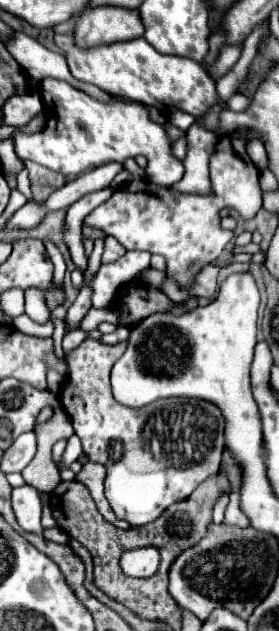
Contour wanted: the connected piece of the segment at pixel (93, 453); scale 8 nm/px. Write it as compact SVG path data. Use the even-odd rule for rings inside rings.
M85 339L77 349L65 353L69 375L59 397L71 417L75 435L81 439L83 453L89 461L107 467L105 497L113 513L129 525L147 525L219 471L225 449L225 417L217 405L201 399L175 399L175 403L163 399L141 409L117 403L111 393L109 371L125 349L127 341L105 345L97 339ZM157 415L161 419L159 435L155 429Z

